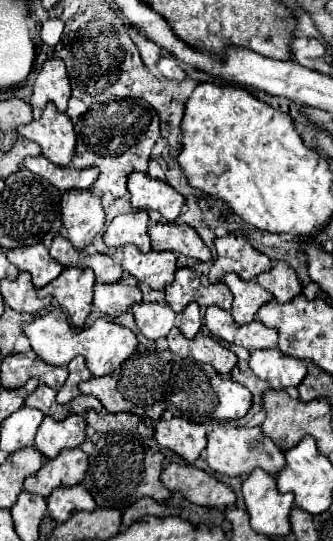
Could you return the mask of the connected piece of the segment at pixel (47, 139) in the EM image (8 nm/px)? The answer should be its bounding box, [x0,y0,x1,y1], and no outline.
[18,103,76,167]

